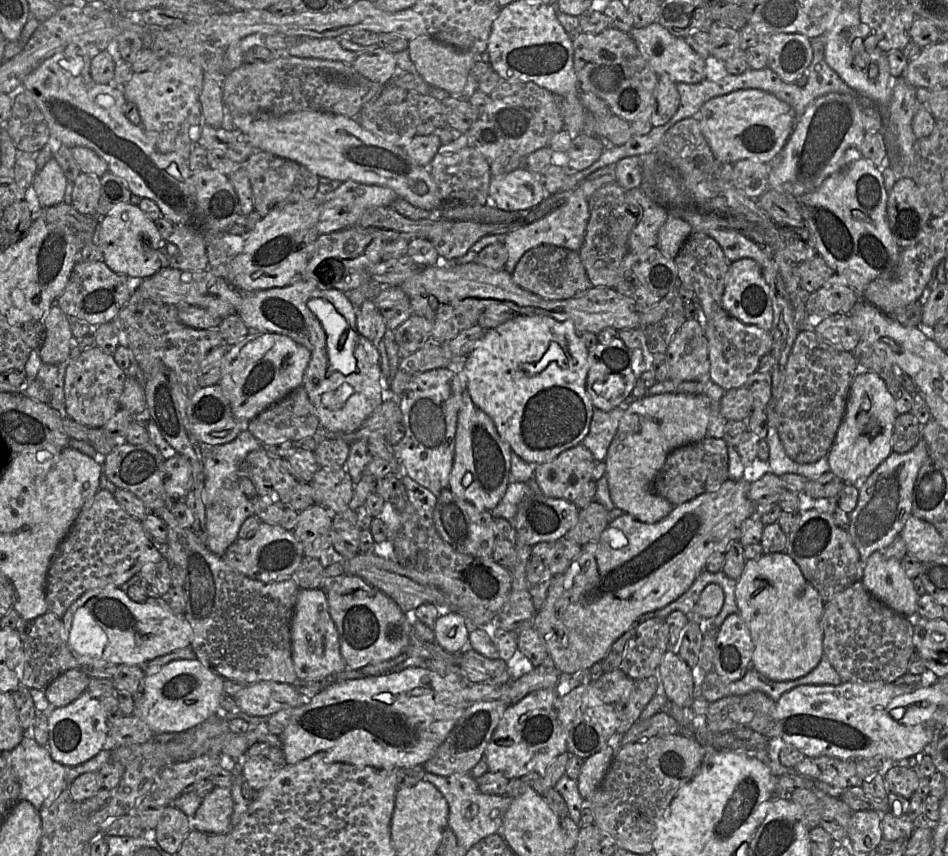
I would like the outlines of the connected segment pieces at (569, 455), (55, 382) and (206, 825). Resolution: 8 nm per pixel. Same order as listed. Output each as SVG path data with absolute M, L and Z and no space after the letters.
M581 443L552 461L536 466L533 477L539 491L546 497L573 503L584 485L592 480L595 464L592 453Z
M69 358L58 364L43 363L36 379L50 393L50 406L60 413L61 417L65 416L65 395L64 384L66 369L69 364Z
M215 786L197 809L191 826L193 830L208 834L228 834L231 830L233 800L231 788Z

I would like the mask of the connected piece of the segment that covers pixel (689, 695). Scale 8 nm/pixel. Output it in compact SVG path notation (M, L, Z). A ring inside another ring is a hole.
M667 650L657 669L664 695L669 703L691 707L694 700L692 670L678 654Z

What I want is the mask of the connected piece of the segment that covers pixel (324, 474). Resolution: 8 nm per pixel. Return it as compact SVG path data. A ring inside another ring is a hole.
M321 467L310 482L315 503L332 514L348 509L353 498L354 484L345 467L339 469Z

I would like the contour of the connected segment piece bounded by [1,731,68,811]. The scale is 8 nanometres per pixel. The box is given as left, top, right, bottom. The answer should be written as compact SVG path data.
M25 731L24 737L22 738L21 742L13 750L11 750L9 752L1 752L1 753L3 753L3 755L6 757L6 759L8 760L8 762L11 764L13 772L15 773L15 775L16 775L16 777L18 779L18 782L20 784L20 795L19 795L19 799L30 802L35 807L36 810L39 811L42 807L48 807L49 805L51 805L51 803L66 788L66 771L65 771L65 768L68 767L68 766L63 766L60 763L55 762L51 758L48 749L46 747L39 746L36 743L36 740L34 738L32 738L32 732L31 731Z

